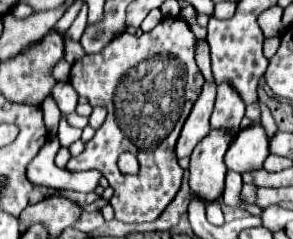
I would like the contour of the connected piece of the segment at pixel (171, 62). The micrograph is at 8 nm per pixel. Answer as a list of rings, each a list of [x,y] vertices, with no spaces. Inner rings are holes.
[[[163,18],[153,30],[143,32],[139,38],[133,38],[133,34],[125,32],[119,38],[115,38],[105,50],[97,54],[85,54],[71,66],[69,82],[75,88],[75,92],[79,96],[85,96],[91,106],[107,108],[107,118],[93,136],[93,140],[85,144],[83,154],[69,160],[67,170],[99,170],[109,180],[109,186],[115,190],[109,202],[115,210],[115,218],[121,222],[157,220],[181,188],[183,168],[179,166],[175,156],[175,142],[185,124],[185,118],[193,108],[193,102],[197,100],[197,94],[201,92],[201,86],[205,84],[201,70],[195,62],[195,50],[197,38],[191,26],[181,18]],[[121,152],[131,152],[139,158],[141,170],[137,176],[125,176],[119,172],[117,158]]]

